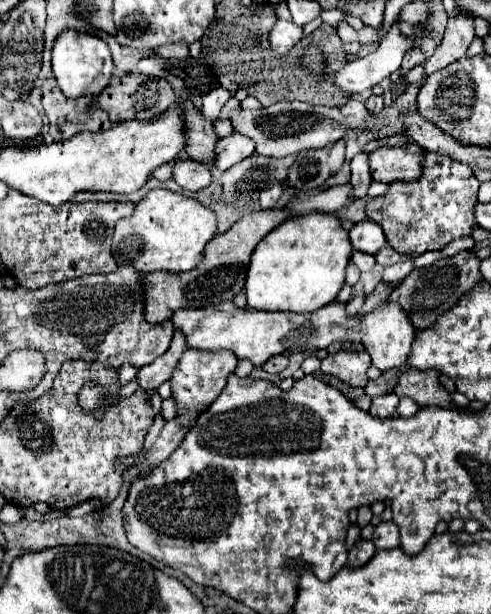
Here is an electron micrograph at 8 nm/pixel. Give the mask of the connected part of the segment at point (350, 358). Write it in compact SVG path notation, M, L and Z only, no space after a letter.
M339 351L335 355L327 355L321 361L321 373L333 375L351 387L365 387L367 385L367 369L371 365L367 351Z

